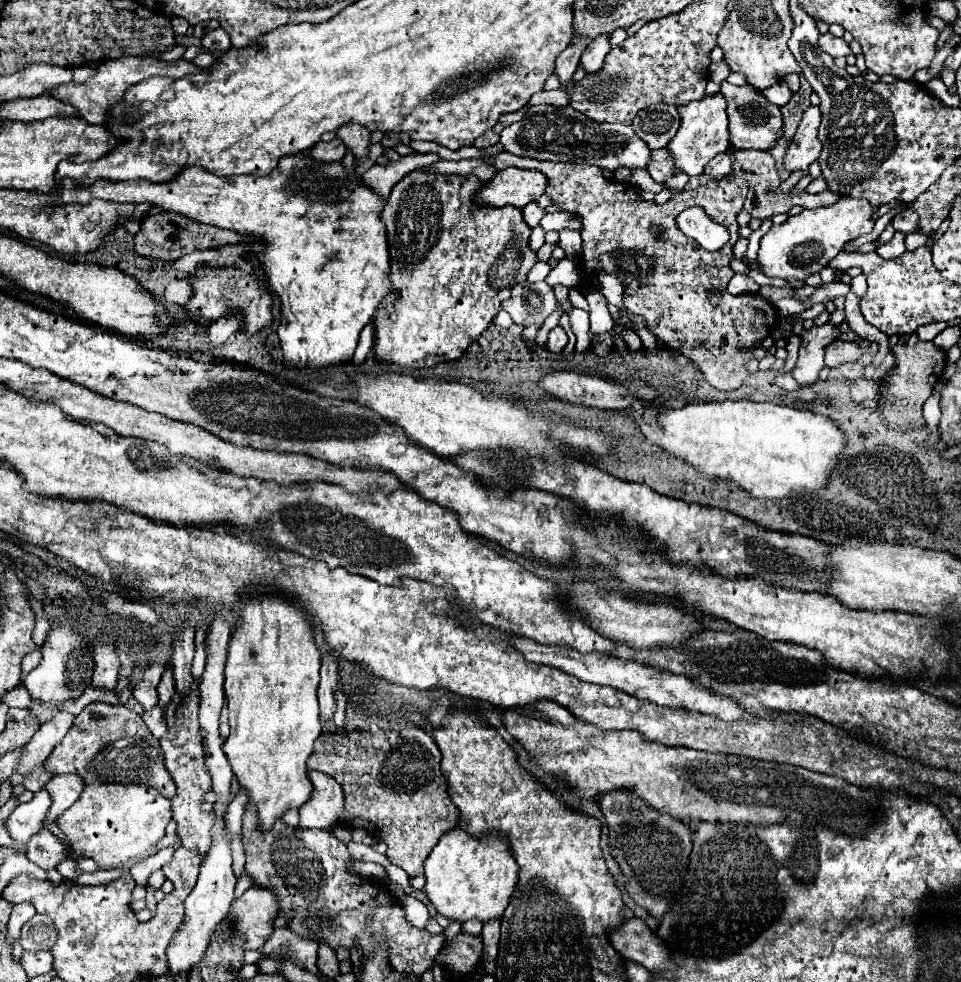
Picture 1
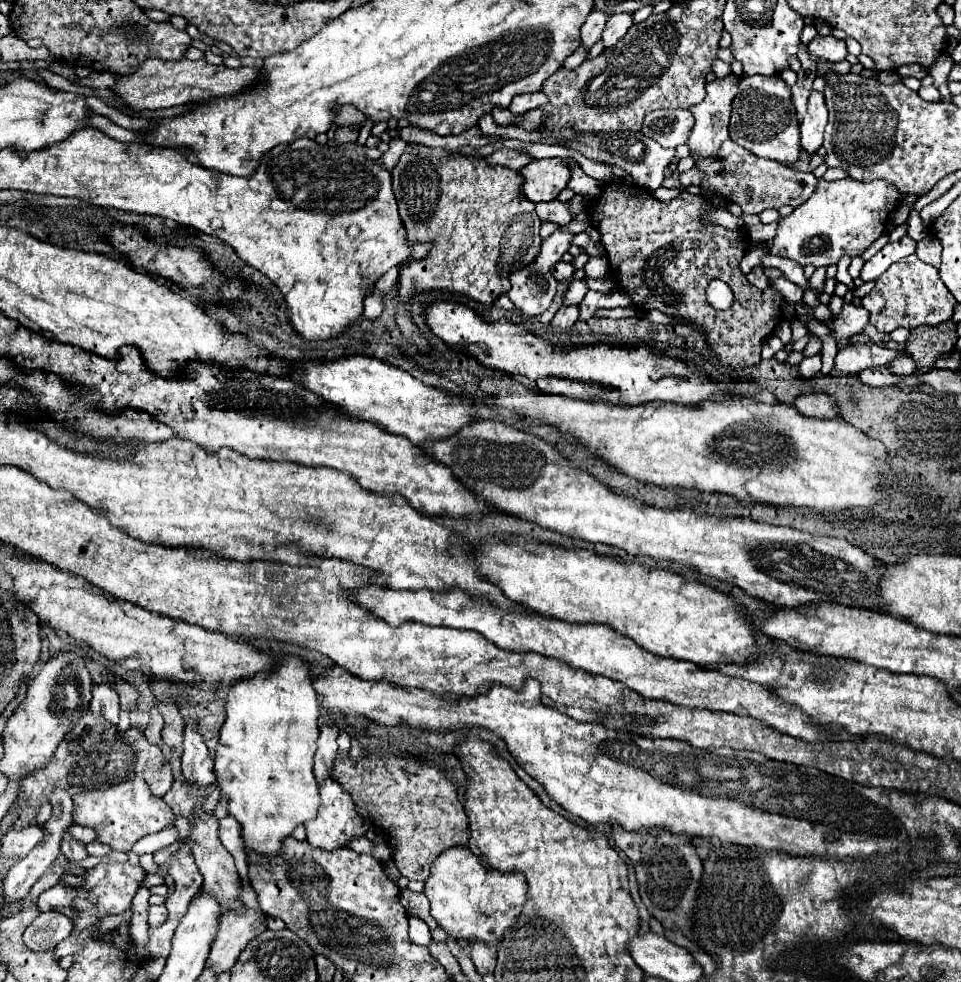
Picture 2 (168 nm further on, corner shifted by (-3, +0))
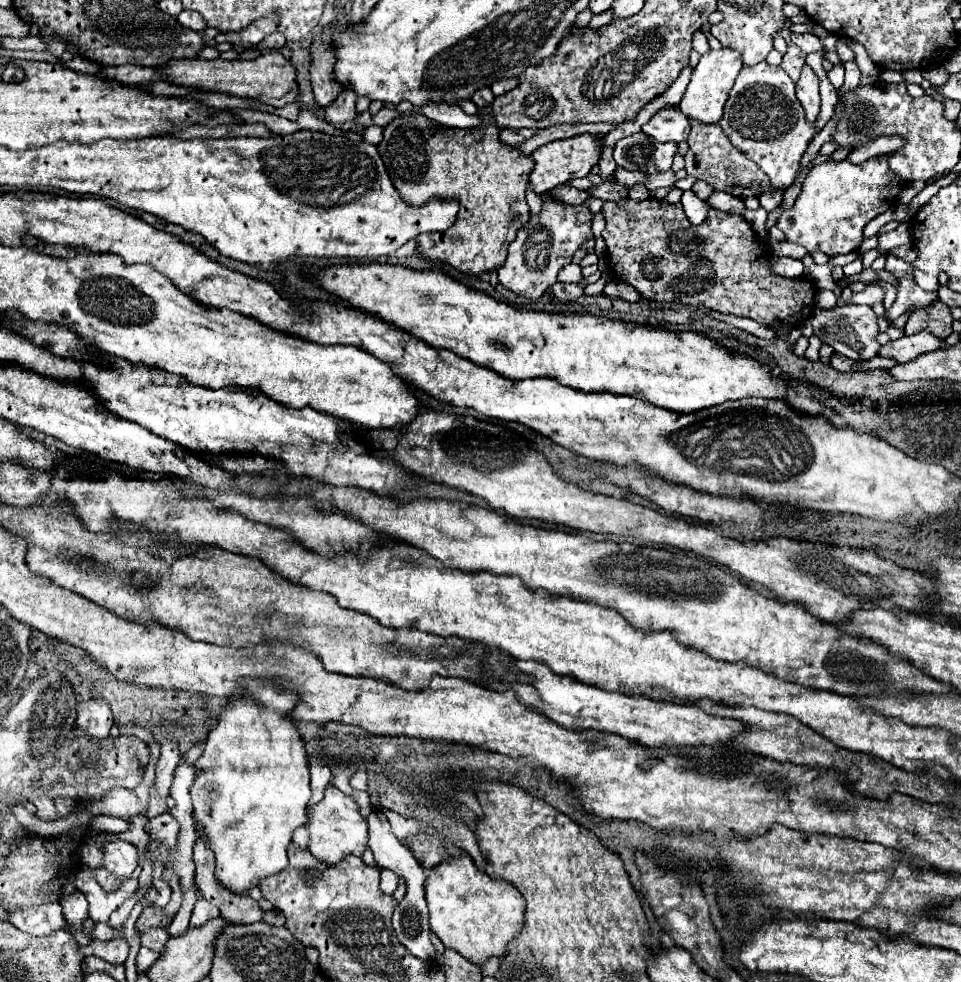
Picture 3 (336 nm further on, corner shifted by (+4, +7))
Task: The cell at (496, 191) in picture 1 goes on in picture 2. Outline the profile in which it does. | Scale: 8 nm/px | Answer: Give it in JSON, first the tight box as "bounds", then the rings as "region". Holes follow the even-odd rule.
{"bounds":[519,159,571,201],"region":[[[535,159],[519,171],[523,177],[523,193],[529,201],[553,201],[571,177],[569,167],[563,159]]]}

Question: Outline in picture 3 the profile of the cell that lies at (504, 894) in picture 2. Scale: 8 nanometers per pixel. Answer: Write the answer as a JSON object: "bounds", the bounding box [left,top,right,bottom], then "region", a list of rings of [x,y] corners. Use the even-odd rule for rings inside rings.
{"bounds":[426,856,524,964],"region":[[[470,856],[450,858],[446,864],[438,864],[428,870],[426,878],[426,900],[430,908],[430,926],[432,932],[442,940],[442,944],[450,950],[456,950],[472,964],[484,964],[488,958],[502,958],[506,954],[508,942],[522,930],[524,926],[524,898],[512,888],[512,884],[496,882],[488,874],[482,874]]]}

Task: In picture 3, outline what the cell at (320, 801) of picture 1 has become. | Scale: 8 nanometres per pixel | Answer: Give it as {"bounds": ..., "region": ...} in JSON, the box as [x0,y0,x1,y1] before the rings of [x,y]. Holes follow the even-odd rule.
{"bounds":[306,786,368,866],"region":[[[336,786],[326,788],[326,796],[320,804],[312,806],[308,810],[308,822],[306,828],[310,832],[310,854],[324,862],[326,866],[334,866],[346,856],[362,856],[368,842],[368,824],[358,812],[358,804],[352,796],[340,792]]]}

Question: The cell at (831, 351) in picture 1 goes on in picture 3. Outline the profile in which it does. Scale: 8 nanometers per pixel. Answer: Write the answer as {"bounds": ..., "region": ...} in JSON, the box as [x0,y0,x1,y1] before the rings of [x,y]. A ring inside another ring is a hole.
{"bounds":[880,332,944,362],"region":[[[918,332],[912,336],[902,336],[886,346],[880,348],[880,356],[888,356],[888,358],[896,358],[898,362],[910,362],[916,360],[922,354],[940,350],[944,346],[944,338],[934,336],[932,332]]]}

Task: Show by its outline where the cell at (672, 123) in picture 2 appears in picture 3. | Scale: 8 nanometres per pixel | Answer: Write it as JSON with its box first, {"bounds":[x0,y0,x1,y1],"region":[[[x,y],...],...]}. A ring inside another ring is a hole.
{"bounds":[642,108,690,142],"region":[[[664,108],[642,126],[642,132],[658,142],[682,142],[690,134],[690,122],[678,108]]]}

